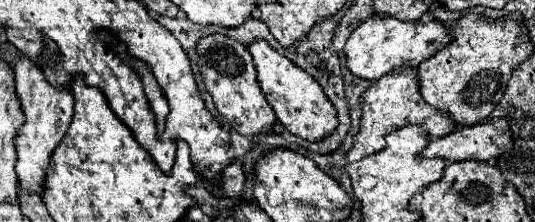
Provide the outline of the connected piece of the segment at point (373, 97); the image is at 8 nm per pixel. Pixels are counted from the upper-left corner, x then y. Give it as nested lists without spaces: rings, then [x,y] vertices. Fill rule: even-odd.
[[[398,68],[398,72],[384,74],[380,80],[376,80],[368,86],[368,90],[362,94],[360,100],[362,100],[360,102],[360,106],[362,106],[360,130],[354,136],[354,146],[344,156],[346,162],[358,162],[368,154],[380,152],[384,148],[384,136],[398,128],[404,128],[408,124],[422,126],[428,132],[430,140],[446,136],[456,128],[456,124],[448,118],[448,114],[438,112],[436,108],[426,104],[426,100],[420,96],[416,70],[412,70],[412,68]]]

